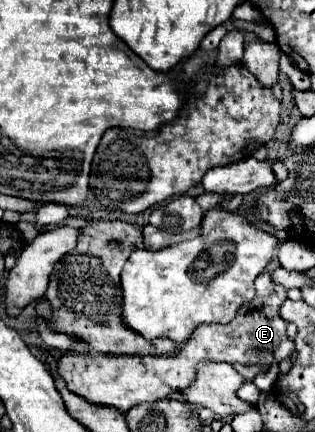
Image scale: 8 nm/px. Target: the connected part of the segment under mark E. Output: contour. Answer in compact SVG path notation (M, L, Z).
M256 281L256 297L252 303L240 307L238 315L228 325L200 325L192 333L192 341L182 345L182 351L172 357L116 357L116 355L78 355L70 353L58 361L58 375L66 387L88 403L114 407L126 413L134 405L166 399L192 383L196 365L202 361L228 361L228 363L280 363L294 351L294 341L286 335L286 321L278 309L286 301L286 289L270 281Z

